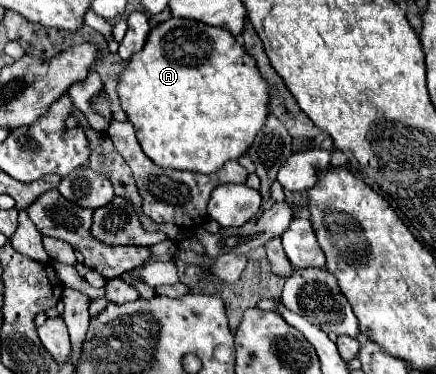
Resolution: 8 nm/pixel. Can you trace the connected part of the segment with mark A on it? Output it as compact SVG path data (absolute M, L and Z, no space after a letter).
M170 18L150 30L142 52L134 54L126 64L118 82L118 96L122 110L136 128L136 138L144 154L156 166L214 174L228 160L238 160L246 154L254 136L266 124L270 86L262 78L256 60L226 28L206 26L188 18Z

